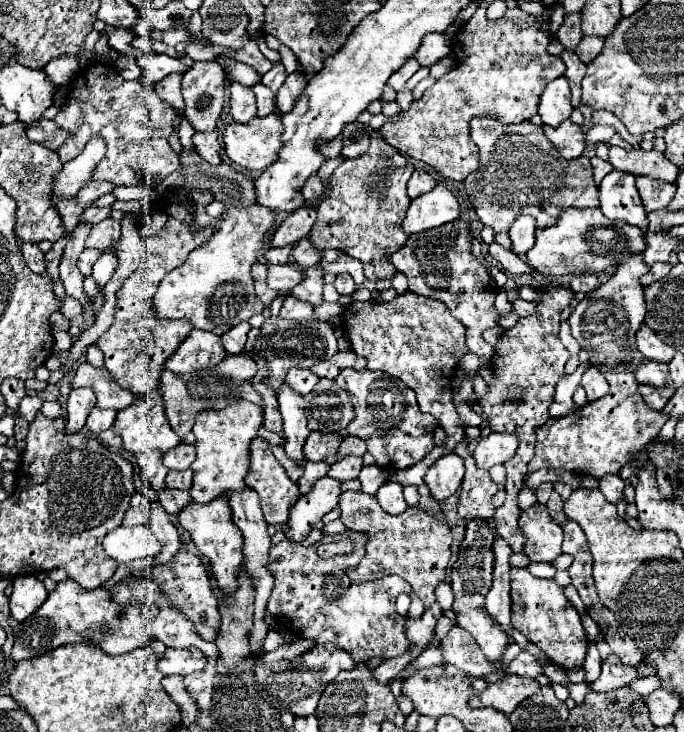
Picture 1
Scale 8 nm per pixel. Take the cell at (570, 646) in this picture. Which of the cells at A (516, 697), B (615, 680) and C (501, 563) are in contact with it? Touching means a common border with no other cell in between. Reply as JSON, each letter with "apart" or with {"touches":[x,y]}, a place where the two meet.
{"A":"apart","B":"apart","C":{"touches":[510,597]}}

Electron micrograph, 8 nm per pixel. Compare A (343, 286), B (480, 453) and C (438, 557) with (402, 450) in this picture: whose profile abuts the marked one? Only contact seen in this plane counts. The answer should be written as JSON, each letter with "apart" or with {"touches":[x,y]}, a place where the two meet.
{"A":"apart","B":"apart","C":"apart"}

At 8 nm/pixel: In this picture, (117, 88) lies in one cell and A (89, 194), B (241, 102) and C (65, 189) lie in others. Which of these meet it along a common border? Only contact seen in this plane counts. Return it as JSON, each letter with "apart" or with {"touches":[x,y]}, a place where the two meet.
{"A":{"touches":[105,180]},"B":"apart","C":{"touches":[85,146]}}

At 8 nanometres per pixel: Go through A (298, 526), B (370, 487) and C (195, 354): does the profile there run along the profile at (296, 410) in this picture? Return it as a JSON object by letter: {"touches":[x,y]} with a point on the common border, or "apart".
{"A":"apart","B":"apart","C":"apart"}

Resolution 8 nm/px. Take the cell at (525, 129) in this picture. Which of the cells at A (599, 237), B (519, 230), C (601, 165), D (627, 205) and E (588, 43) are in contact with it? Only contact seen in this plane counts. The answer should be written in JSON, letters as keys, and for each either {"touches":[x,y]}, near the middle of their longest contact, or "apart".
{"A":{"touches":[563,211]},"B":{"touches":[523,214]},"C":{"touches":[592,173]},"D":{"touches":[598,196]},"E":"apart"}

